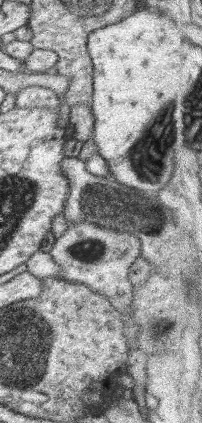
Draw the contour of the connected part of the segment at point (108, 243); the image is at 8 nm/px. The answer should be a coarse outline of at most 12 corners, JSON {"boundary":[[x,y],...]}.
{"boundary":[[68,224],[49,253],[61,278],[132,296],[134,233]]}

